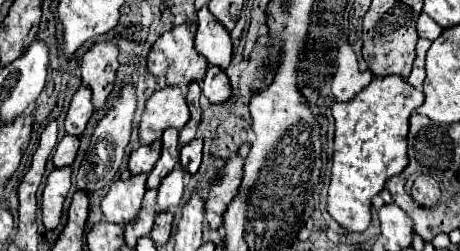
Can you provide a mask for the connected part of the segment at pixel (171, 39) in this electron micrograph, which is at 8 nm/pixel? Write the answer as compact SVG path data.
M185 22L185 24L175 26L173 30L165 32L163 36L159 36L159 40L151 46L149 56L147 56L149 72L157 78L165 78L169 86L179 86L179 84L187 86L189 82L201 82L209 64L193 46L195 30L197 30L195 22Z

